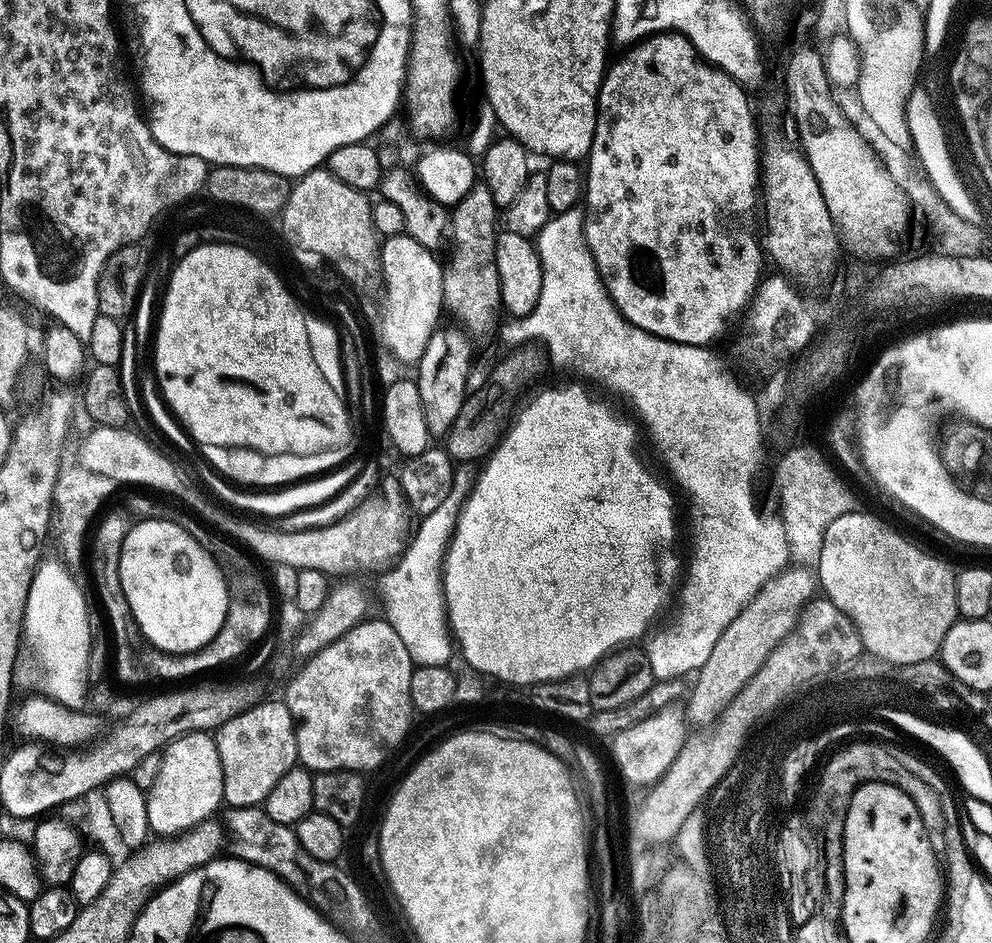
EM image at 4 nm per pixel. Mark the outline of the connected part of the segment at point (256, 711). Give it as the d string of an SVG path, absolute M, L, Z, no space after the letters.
M260 702L210 733L218 758L220 794L226 804L256 804L284 768L289 767L291 730L284 712L274 702Z

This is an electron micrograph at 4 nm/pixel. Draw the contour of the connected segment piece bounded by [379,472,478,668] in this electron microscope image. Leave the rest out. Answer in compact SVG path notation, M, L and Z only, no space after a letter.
M472 472L459 477L451 495L436 512L426 516L424 529L409 561L398 573L389 575L384 584L384 602L379 619L398 634L413 668L449 666L452 651L457 651L458 637L448 598L448 558L463 528L467 510L475 499L478 479Z

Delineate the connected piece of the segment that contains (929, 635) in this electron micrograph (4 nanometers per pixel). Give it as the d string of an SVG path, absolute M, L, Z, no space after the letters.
M863 510L842 514L842 518L826 534L826 542L822 542L818 578L827 599L840 612L846 613L859 629L863 645L875 648L883 658L888 656L889 662L921 662L935 657L950 626L958 619L954 598L954 568L946 561L923 552L918 545L911 544L906 537L887 528L878 517Z

